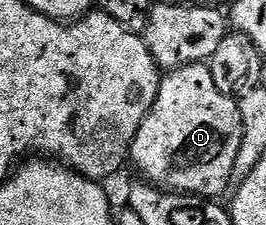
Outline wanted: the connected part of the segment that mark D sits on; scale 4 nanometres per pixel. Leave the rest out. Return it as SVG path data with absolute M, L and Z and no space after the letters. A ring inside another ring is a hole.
M207 64L187 65L181 69L171 70L167 75L160 78L160 90L154 99L154 107L150 107L150 111L146 115L146 119L138 127L138 135L134 139L130 150L131 164L136 164L136 169L141 173L143 180L149 185L156 186L157 189L163 189L173 195L187 195L190 197L207 197L209 199L219 198L219 193L223 191L227 185L233 184L232 172L234 171L234 163L238 163L238 151L242 147L242 111L240 110L240 102L235 96L223 94L214 83L214 76Z

